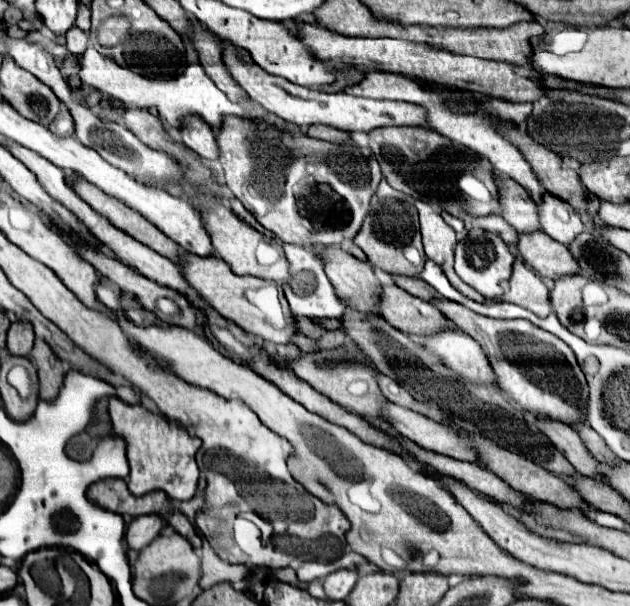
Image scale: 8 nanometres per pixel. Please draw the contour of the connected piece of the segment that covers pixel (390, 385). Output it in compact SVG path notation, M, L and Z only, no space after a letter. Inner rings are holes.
M377 372L377 382L379 382L379 388L381 388L381 392L383 392L383 396L385 396L387 400L391 400L391 402L395 402L395 404L399 404L399 406L411 408L411 410L415 410L415 412L425 414L423 402L417 402L417 400L415 400L405 388L401 388L395 380L391 380L389 376L383 376L383 374Z

